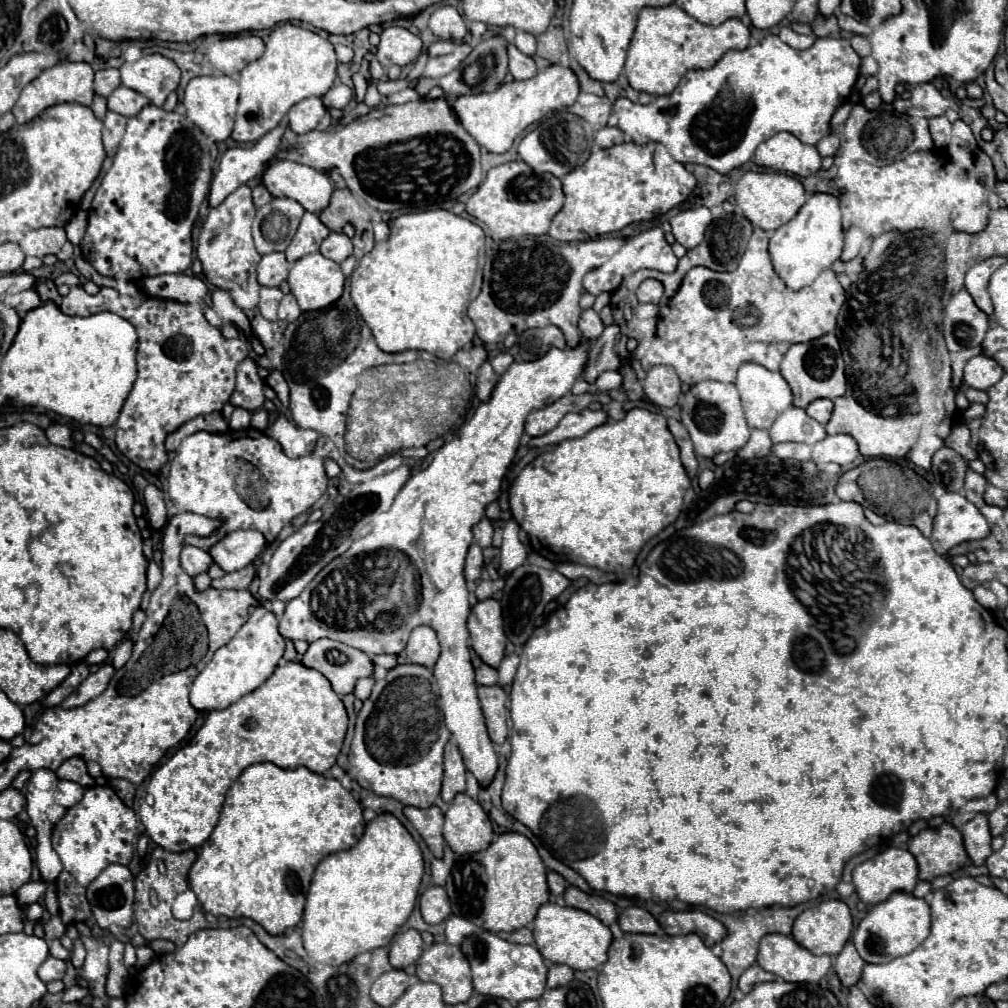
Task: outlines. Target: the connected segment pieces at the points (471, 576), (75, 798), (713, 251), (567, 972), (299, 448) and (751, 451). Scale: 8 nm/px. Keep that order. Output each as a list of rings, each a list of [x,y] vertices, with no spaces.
[[[474,543],[470,547],[470,553],[468,553],[468,559],[466,559],[466,567],[464,567],[466,579],[468,581],[478,581],[480,579],[480,573],[482,573],[482,565],[484,565],[482,547],[478,543]]]
[[[60,781],[58,787],[56,787],[56,795],[54,795],[54,801],[62,807],[74,807],[82,801],[84,797],[84,787],[80,787],[78,783],[74,781]]]
[[[730,213],[730,215],[726,215],[724,219],[716,219],[716,221],[708,227],[704,241],[702,241],[698,247],[688,249],[688,253],[680,259],[678,269],[676,269],[674,273],[668,273],[668,275],[666,275],[666,273],[654,271],[654,279],[664,285],[662,303],[666,303],[666,301],[670,301],[670,299],[674,297],[674,293],[680,289],[680,285],[682,285],[682,281],[684,281],[684,275],[686,275],[690,269],[694,269],[694,267],[706,267],[706,269],[710,269],[710,271],[728,271],[728,273],[734,271],[734,269],[738,267],[738,261],[740,261],[742,253],[746,251],[746,245],[748,245],[748,239],[750,239],[750,235],[752,235],[752,229],[754,229],[754,227],[750,225],[750,221],[746,221],[746,217],[740,215],[740,213]]]
[[[550,965],[548,987],[564,987],[574,979],[574,971],[568,965]]]
[[[284,412],[278,415],[278,419],[270,427],[264,429],[264,433],[276,439],[288,457],[300,457],[310,453],[318,437],[316,431],[294,425],[294,421],[290,421],[290,417]]]
[[[752,429],[750,439],[736,451],[736,455],[740,459],[754,459],[754,457],[766,457],[770,453],[772,447],[772,439],[768,435],[768,431],[762,429]]]

